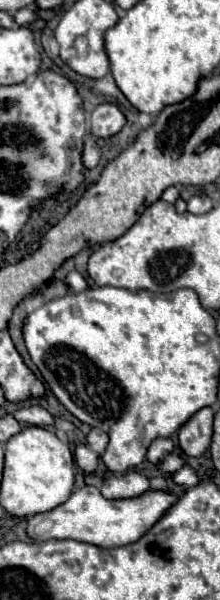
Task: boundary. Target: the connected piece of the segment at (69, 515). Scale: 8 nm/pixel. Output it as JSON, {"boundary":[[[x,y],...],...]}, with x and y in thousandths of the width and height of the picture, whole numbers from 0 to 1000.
{"boundary":[[[386,808],[359,818],[332,818],[323,828],[268,845],[168,855],[123,868],[123,892],[150,902],[223,902],[223,898],[341,898],[377,905],[423,905],[441,912],[550,912],[623,902],[650,888],[677,885],[677,875],[768,848],[805,835],[786,825],[741,818],[677,818],[659,828],[614,828],[605,835],[495,835],[477,832],[441,812]]]}

